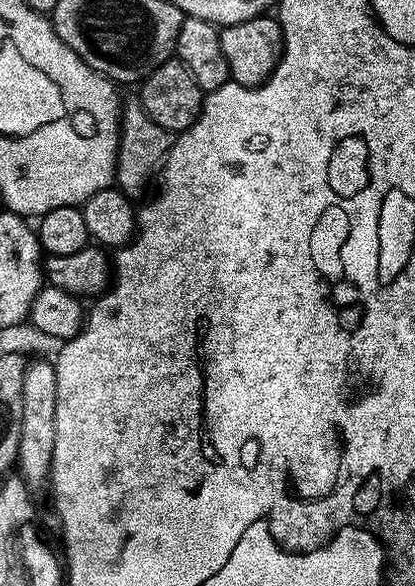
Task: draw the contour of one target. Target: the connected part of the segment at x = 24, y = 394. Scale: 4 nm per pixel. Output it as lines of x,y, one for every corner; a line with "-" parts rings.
39,358
36,362
28,361
23,367
23,383
21,384
21,432
19,433
19,457
17,474
31,488
36,488
48,481
51,476
53,460
53,432
57,424
57,372
54,361

